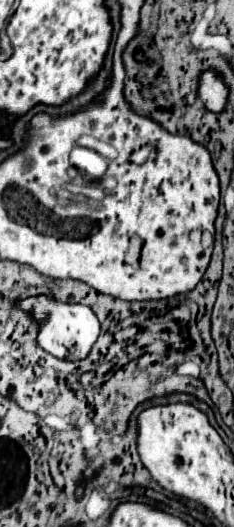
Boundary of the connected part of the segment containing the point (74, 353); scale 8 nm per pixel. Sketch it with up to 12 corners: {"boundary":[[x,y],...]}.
{"boundary":[[52,295],[16,301],[38,325],[38,345],[84,359],[100,323],[90,307]]}

